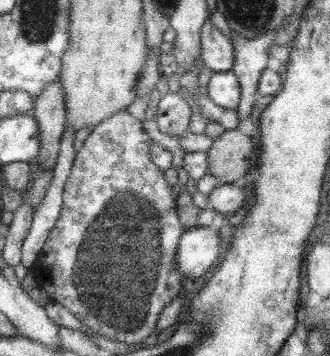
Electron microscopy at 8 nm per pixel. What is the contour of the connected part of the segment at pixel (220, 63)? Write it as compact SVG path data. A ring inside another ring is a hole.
M206 19L199 31L200 60L203 67L214 72L228 72L232 68L232 43Z

